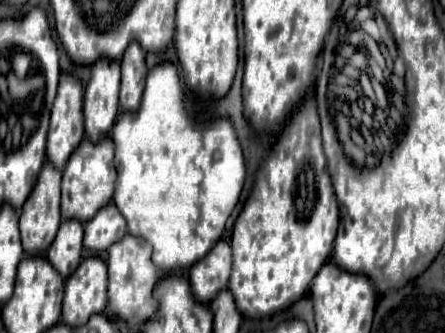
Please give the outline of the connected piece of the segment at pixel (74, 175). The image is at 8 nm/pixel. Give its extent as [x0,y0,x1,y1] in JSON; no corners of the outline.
[62,136,116,222]

